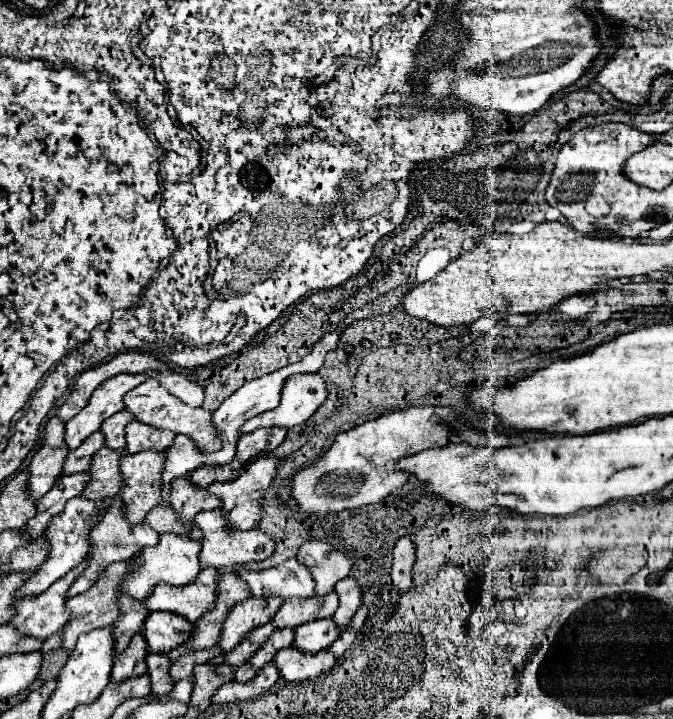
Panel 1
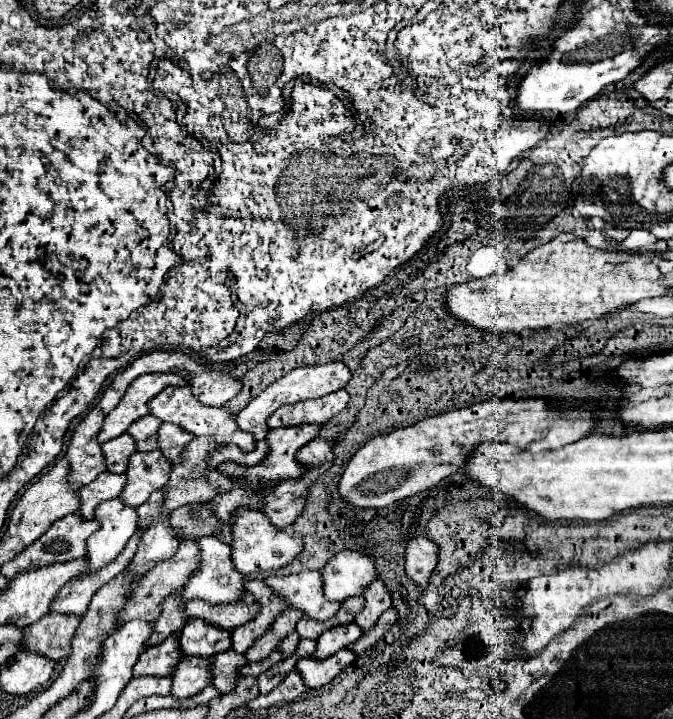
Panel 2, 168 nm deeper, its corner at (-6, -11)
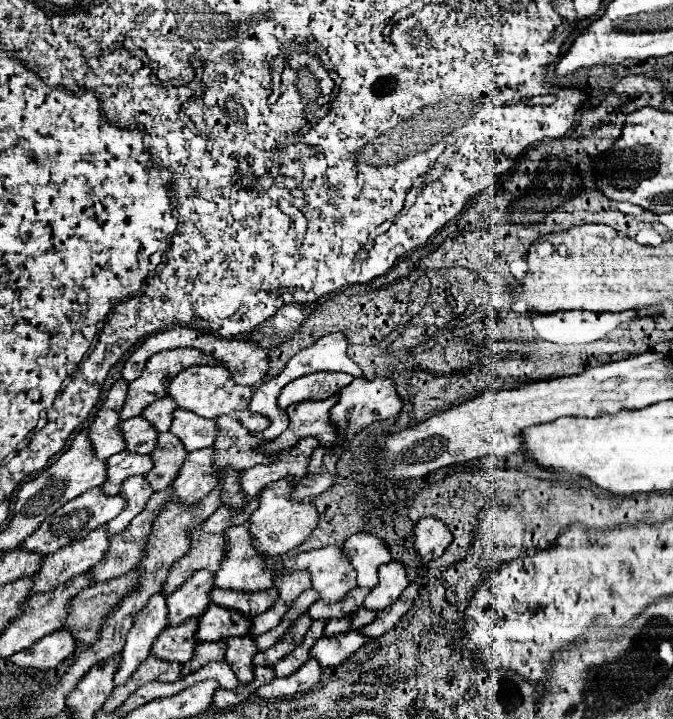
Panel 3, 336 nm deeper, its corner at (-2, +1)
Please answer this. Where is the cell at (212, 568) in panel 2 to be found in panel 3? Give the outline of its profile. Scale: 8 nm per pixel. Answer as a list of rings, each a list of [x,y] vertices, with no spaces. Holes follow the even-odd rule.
[[[249,524],[227,530],[227,554],[221,568],[215,574],[217,588],[229,590],[269,590],[273,588],[275,572],[267,572],[267,556],[253,548],[253,536]]]

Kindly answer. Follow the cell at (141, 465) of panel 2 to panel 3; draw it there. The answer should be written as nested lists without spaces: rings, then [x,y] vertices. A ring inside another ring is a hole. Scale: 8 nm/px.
[[[171,432],[161,434],[157,448],[151,454],[155,468],[153,468],[153,472],[145,474],[149,484],[153,484],[153,490],[165,490],[167,486],[173,484],[173,480],[177,478],[181,464],[185,462],[187,454],[189,452],[185,450],[183,442],[177,436],[173,436]]]

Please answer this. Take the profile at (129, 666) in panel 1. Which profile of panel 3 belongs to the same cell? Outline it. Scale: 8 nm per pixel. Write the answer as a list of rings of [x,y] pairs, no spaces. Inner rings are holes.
[[[189,618],[179,626],[167,626],[165,632],[155,640],[151,654],[161,660],[175,660],[175,662],[189,662],[195,654],[195,632],[197,632],[199,620]]]

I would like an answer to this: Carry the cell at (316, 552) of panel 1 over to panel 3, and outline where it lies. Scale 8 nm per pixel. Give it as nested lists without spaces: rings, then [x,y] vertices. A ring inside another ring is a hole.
[[[361,532],[349,536],[343,544],[343,552],[351,558],[351,564],[357,572],[359,588],[375,588],[377,586],[377,568],[393,560],[389,548],[381,538]]]

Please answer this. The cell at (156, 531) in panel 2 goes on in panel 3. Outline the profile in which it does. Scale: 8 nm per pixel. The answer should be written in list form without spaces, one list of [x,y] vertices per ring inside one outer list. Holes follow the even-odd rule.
[[[209,446],[187,456],[177,480],[173,482],[173,488],[177,488],[173,500],[197,502],[219,484],[219,470],[213,468],[213,452],[215,448]]]

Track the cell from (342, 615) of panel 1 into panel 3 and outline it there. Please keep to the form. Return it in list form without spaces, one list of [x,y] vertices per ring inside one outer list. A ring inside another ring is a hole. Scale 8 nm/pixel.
[[[393,560],[389,564],[383,564],[379,568],[379,586],[371,590],[363,606],[373,612],[381,612],[387,606],[391,606],[407,586],[409,586],[409,578],[401,562]]]

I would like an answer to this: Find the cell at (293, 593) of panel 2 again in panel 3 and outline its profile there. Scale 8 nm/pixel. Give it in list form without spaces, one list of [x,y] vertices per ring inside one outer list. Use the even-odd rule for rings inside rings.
[[[325,546],[305,554],[297,554],[283,562],[285,570],[309,570],[313,580],[313,590],[321,594],[321,600],[337,602],[343,600],[347,592],[357,588],[355,570],[349,558],[339,546]]]

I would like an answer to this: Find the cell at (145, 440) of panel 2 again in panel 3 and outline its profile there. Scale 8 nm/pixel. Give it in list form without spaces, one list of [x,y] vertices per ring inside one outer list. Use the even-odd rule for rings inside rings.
[[[165,396],[161,400],[155,400],[153,404],[149,404],[143,410],[143,416],[159,430],[159,432],[167,432],[171,428],[173,422],[173,410],[177,408],[175,400],[171,396]]]

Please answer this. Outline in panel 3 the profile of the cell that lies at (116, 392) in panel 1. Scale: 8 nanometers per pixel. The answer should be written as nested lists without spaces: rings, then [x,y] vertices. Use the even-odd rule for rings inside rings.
[[[177,348],[177,350],[165,350],[165,352],[159,352],[157,356],[153,356],[149,360],[149,364],[145,366],[145,372],[129,384],[129,396],[127,396],[127,402],[121,410],[121,418],[127,420],[127,418],[133,418],[133,416],[139,416],[151,402],[155,402],[157,398],[163,398],[167,396],[167,388],[171,384],[171,380],[185,368],[189,366],[201,366],[201,364],[221,364],[219,360],[215,360],[213,356],[209,354],[203,354],[201,350],[197,348]]]

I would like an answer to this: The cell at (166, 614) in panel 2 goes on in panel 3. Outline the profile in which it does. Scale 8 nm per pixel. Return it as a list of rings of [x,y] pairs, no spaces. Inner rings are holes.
[[[197,570],[181,588],[167,596],[169,624],[183,624],[187,618],[199,618],[211,604],[209,594],[213,590],[213,574],[207,570]]]

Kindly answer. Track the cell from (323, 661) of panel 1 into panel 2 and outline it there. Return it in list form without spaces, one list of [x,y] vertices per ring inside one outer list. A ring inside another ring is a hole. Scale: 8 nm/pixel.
[[[347,648],[339,650],[337,654],[325,658],[325,660],[313,660],[313,658],[301,658],[297,662],[297,672],[301,674],[303,682],[309,688],[321,688],[329,684],[347,664],[355,660],[355,654]]]

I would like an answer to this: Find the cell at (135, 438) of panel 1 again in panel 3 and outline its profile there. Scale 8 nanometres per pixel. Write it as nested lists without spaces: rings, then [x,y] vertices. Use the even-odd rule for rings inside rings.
[[[177,408],[173,414],[171,432],[185,444],[187,452],[207,448],[217,438],[217,422],[197,416],[195,412]]]

